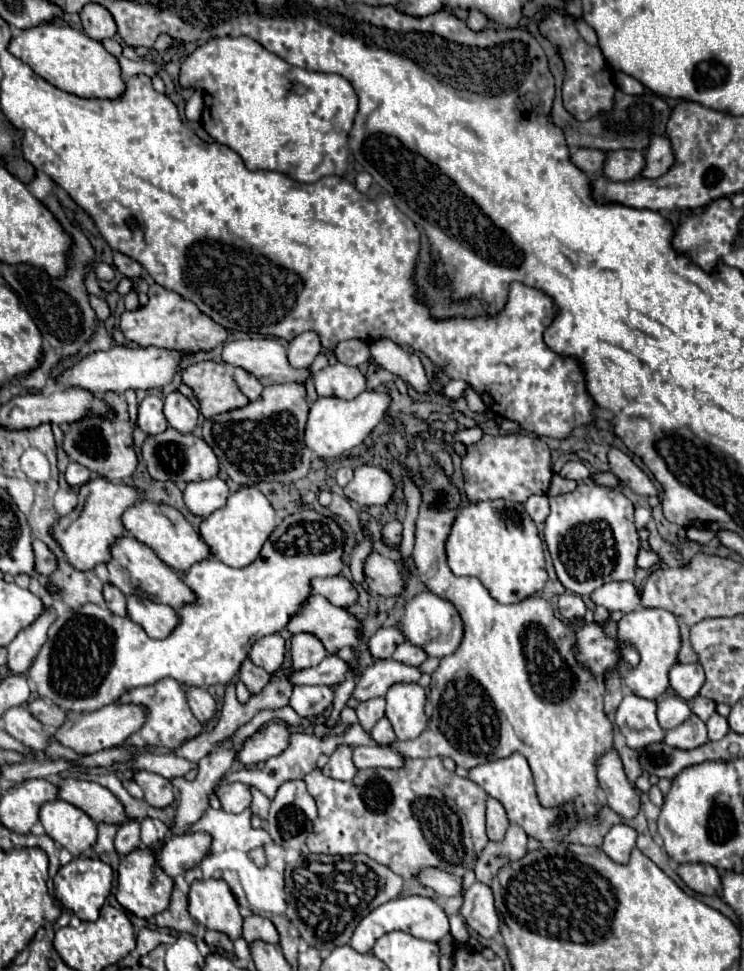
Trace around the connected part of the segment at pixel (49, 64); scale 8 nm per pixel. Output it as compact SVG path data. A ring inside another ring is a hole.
M40 24L34 28L24 30L22 34L14 36L8 50L26 62L38 76L42 76L52 86L80 96L80 98L108 98L116 100L122 98L126 90L120 62L114 58L100 42L88 38L84 32L78 32L70 26L54 26L54 24Z

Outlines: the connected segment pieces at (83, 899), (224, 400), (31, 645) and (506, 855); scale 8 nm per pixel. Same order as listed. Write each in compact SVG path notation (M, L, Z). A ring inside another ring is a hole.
M74 858L66 866L60 866L58 874L54 876L54 896L60 900L60 904L74 912L80 920L94 922L98 920L100 908L104 900L110 894L112 888L112 868L104 864L102 860L90 860L90 858Z
M218 362L190 364L182 370L182 380L196 392L204 418L242 408L250 402L234 382L232 368Z
M46 608L44 614L34 624L18 632L18 636L8 644L8 668L12 674L28 672L34 656L46 642L46 632L48 626L54 622L54 618L56 618L56 610Z
M510 824L502 842L488 842L488 846L484 848L474 868L476 880L490 886L490 880L494 878L494 872L498 872L498 868L512 864L514 860L522 860L526 852L528 852L526 832L518 828L518 824Z

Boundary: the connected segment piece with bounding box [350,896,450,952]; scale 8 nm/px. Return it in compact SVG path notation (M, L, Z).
M406 896L406 898L394 898L382 906L378 906L376 910L372 910L354 930L354 936L350 940L350 946L358 952L370 952L374 942L378 938L382 938L388 932L394 930L402 930L408 932L416 938L422 940L430 940L430 942L438 942L440 938L444 938L450 932L450 924L448 924L448 916L446 912L432 900L426 896Z

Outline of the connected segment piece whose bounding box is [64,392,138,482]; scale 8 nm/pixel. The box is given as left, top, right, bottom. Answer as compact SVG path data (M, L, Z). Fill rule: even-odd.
M106 392L104 400L114 408L116 418L108 422L96 416L88 416L80 422L70 424L64 432L64 450L70 456L70 460L90 468L92 472L98 472L102 478L110 482L120 482L134 474L138 466L138 458L134 452L134 444L132 444L132 428L130 428L130 420L126 412L126 402L114 392Z

